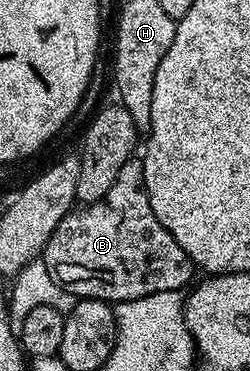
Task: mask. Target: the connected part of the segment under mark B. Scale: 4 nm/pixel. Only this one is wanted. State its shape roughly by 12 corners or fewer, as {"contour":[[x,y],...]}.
{"contour":[[129,158],[44,246],[77,299],[183,291],[190,256]]}

